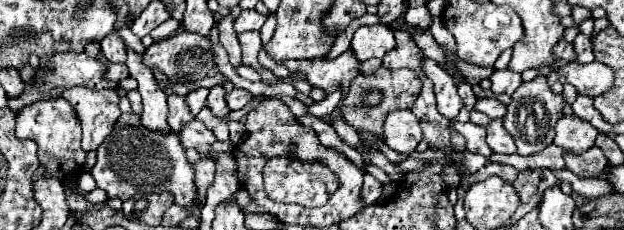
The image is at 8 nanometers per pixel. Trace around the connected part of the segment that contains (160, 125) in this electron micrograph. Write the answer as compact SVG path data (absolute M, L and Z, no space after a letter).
M126 49L128 53L128 73L138 81L138 91L144 101L144 111L140 115L142 125L150 131L160 131L160 133L170 133L170 125L166 121L168 115L168 105L166 105L166 95L160 91L154 75L146 65L142 65L142 57L134 49Z

